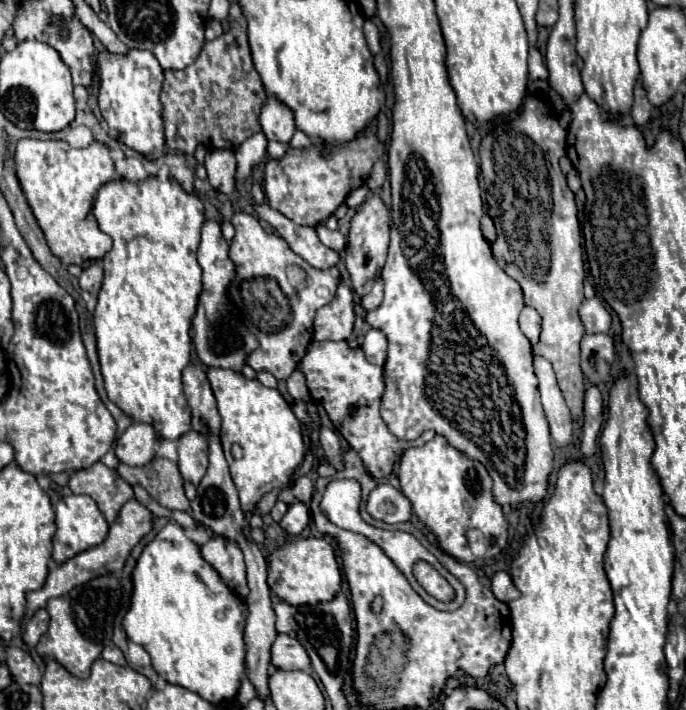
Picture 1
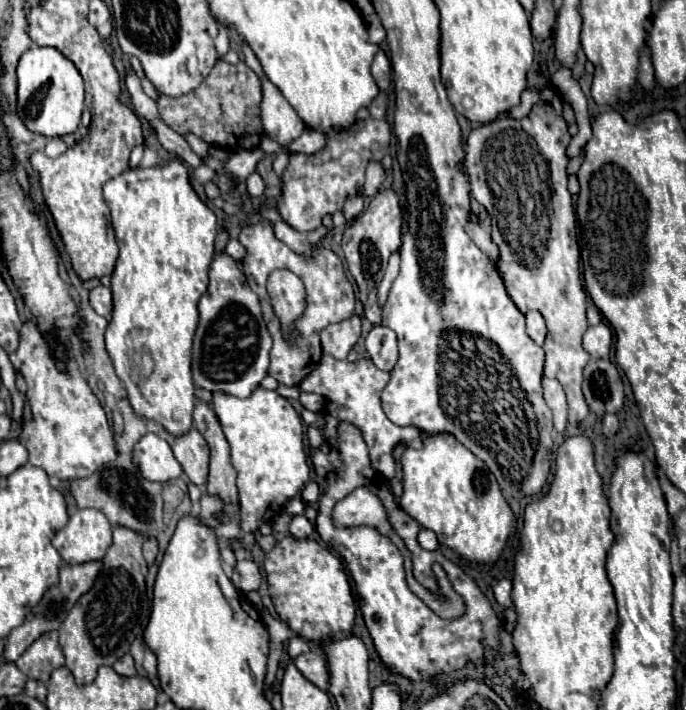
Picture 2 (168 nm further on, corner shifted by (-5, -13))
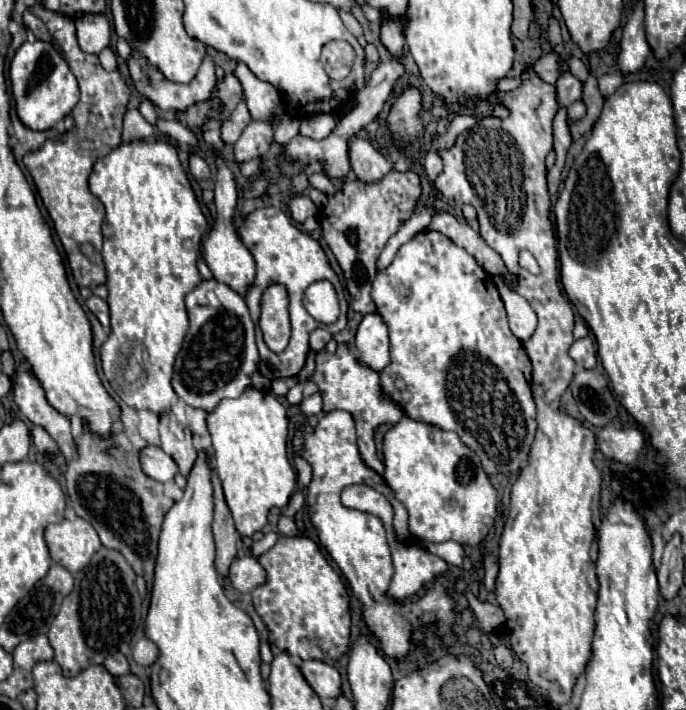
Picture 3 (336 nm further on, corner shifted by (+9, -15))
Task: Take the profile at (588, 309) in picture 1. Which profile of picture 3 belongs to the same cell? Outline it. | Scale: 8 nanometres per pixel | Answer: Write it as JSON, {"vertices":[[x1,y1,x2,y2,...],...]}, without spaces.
{"vertices":[[591,337,577,339,571,345,569,355,575,359,577,367,581,367,581,369,593,369,597,365,597,351,595,351,595,345,593,345]]}

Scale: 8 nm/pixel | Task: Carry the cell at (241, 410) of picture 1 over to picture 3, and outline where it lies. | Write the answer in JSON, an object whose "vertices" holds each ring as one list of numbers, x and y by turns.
{"vertices":[[247,387,237,399,223,399,207,413,207,429,213,439,213,465,223,481,225,501,239,535,251,537,263,529,271,507,287,507,297,475,289,465,288,424,285,407,269,391]]}

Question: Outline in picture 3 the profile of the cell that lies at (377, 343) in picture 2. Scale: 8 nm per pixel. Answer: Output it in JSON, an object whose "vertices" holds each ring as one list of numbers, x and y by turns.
{"vertices":[[369,313,357,327,355,345,359,349,361,361,373,371,381,371,389,363,389,337,377,313]]}

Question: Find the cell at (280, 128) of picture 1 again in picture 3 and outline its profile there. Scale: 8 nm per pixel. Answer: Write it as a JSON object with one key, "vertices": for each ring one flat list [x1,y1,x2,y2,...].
{"vertices":[[237,63,235,77,243,85,243,93,245,93,245,101,247,101,251,119,271,123,277,117,277,109,281,103,277,89,261,79,257,79,245,63]]}

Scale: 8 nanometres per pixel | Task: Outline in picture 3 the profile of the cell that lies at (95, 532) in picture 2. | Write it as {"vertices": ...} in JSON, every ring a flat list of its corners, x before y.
{"vertices":[[81,517,75,521,65,519,57,525,49,525,45,529,45,543,51,559,71,573,81,571,81,567,91,561,93,553,103,547,93,525]]}

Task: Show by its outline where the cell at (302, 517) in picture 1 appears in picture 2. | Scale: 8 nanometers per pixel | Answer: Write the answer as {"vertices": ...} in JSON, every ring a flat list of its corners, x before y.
{"vertices":[[297,515,297,517,293,517,293,521,289,525,289,533,297,539,305,539,305,537,311,537,313,525,309,523,309,519,305,515]]}

